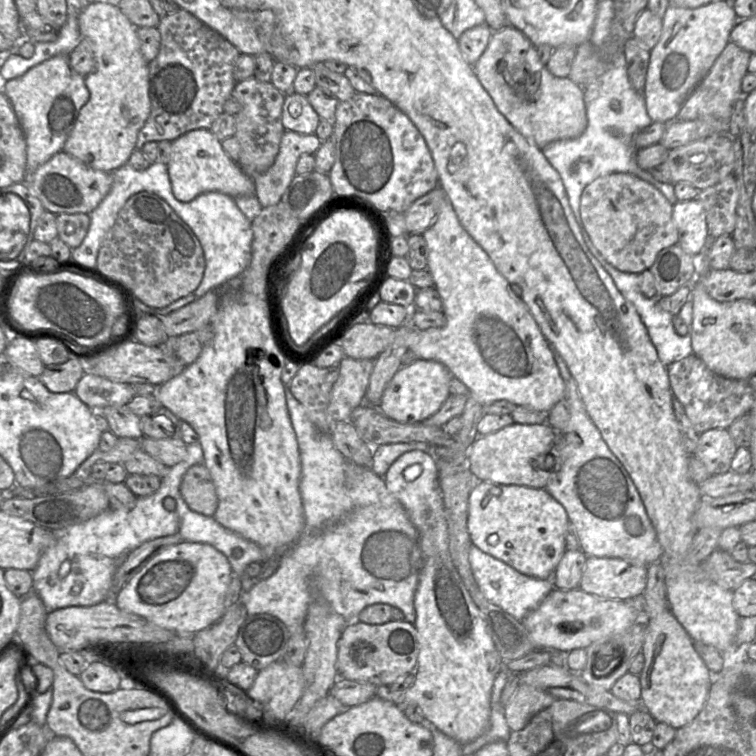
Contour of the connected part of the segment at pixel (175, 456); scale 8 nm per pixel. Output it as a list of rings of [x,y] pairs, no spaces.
[[[144,436],[139,440],[141,450],[169,468],[187,457],[187,445],[181,438],[152,439]]]

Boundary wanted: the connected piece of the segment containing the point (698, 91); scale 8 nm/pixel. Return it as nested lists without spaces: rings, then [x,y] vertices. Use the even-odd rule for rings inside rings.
[[[729,41],[707,74],[683,103],[676,120],[691,121],[703,116],[713,116],[730,123],[734,102],[744,96],[741,82],[746,73],[751,53]]]

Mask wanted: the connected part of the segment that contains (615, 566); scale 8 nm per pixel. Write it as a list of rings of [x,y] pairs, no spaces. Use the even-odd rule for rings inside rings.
[[[587,556],[579,589],[601,598],[631,600],[641,596],[647,583],[647,566],[634,565],[621,558]]]

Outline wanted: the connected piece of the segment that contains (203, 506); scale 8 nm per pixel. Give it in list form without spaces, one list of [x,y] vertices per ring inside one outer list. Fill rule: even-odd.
[[[204,464],[193,465],[187,470],[180,485],[180,493],[192,511],[214,516],[218,498],[211,475]]]

